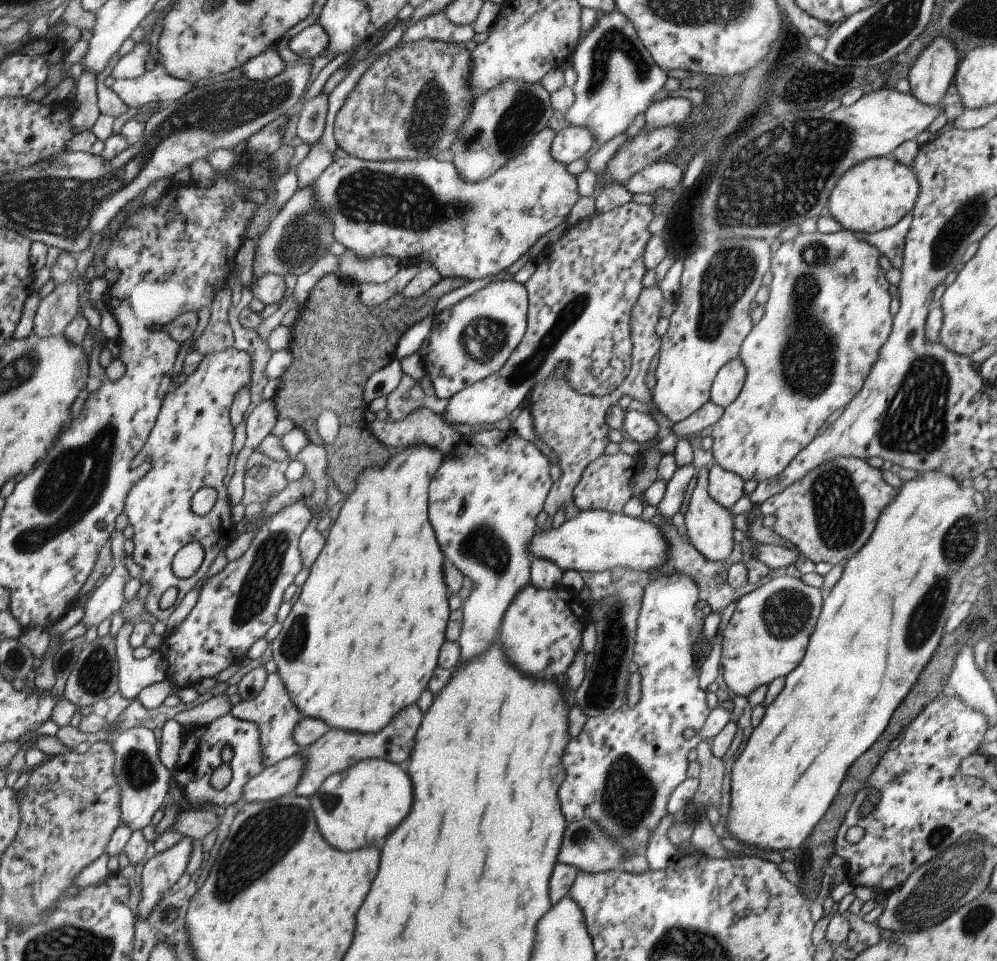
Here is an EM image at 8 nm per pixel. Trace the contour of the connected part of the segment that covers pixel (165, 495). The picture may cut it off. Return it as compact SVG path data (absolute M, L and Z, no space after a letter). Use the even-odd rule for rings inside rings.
M234 348L203 357L202 362L191 375L187 376L184 384L172 385L169 393L164 397L160 412L158 413L154 428L150 431L144 448L134 457L133 468L150 464L149 471L130 489L125 509L130 524L128 534L132 538L135 549L132 554L133 561L142 567L140 583L151 582L150 597L145 600L146 608L160 622L167 623L170 614L182 602L182 598L196 582L204 580L206 572L218 556L218 552L226 548L240 533L240 526L234 524L231 509L238 498L238 492L227 486L224 477L227 475L229 458L237 448L233 438L234 426L231 424L230 409L236 393L244 386L251 384L253 373L251 356L246 352ZM210 487L218 493L212 510L207 515L197 515L190 506L192 497L199 488ZM191 542L199 542L205 552L201 567L187 579L181 579L173 573L172 563L176 552Z

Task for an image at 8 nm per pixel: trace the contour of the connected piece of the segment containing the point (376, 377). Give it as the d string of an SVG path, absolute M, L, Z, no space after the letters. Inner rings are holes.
M396 358L390 364L372 374L363 388L363 401L365 404L369 406L376 398L388 396L393 390L396 390L402 375L404 374L400 361Z

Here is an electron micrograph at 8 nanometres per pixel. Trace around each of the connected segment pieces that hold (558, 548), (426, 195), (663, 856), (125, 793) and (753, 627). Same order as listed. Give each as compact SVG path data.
M602 509L580 511L575 517L564 521L558 529L552 529L552 526L546 531L538 528L530 542L524 543L524 550L532 558L556 563L563 571L574 569L579 572L618 569L642 572L659 569L669 559L669 542L656 524L624 512L611 513Z
M546 127L537 132L534 138L506 164L503 164L492 176L486 180L477 183L466 182L456 170L454 163L450 161L441 162L434 157L427 159L406 159L403 161L365 161L364 159L353 157L337 158L329 165L320 176L315 180L313 187L315 190L315 199L319 202L319 211L324 211L331 220L333 228L333 238L347 249L355 253L357 257L367 261L374 257L382 255L393 256L404 266L415 265L422 260L428 260L431 266L438 269L442 277L460 277L466 280L476 280L486 278L486 276L496 275L502 270L508 269L523 254L528 252L529 248L541 237L556 228L561 222L566 222L571 208L576 204L579 196L577 192L577 178L566 169L566 165L557 161L551 153L551 144L556 136L556 132Z
M668 813L660 819L657 827L650 833L643 857L649 862L649 868L658 870L668 866L672 857L679 855L677 846L668 839L668 828L674 822L673 814Z
M147 727L121 730L110 739L115 750L114 772L121 790L121 820L132 830L142 830L152 822L154 812L165 804L172 772L162 764L155 732Z
M776 577L762 586L754 589L753 591L741 596L736 604L736 609L728 622L728 625L723 630L723 643L721 650L721 664L722 664L722 678L726 682L728 688L734 691L734 694L741 697L748 697L751 692L754 692L756 688L766 684L767 686L777 678L786 678L801 662L804 658L810 635L814 632L821 608L823 605L822 592L818 587L810 586L802 581L800 578L795 577Z

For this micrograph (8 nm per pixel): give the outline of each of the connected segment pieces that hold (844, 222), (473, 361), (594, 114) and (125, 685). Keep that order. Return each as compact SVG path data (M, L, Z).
M876 157L855 164L840 177L831 192L828 208L832 218L840 222L843 229L858 235L875 233L894 226L906 213L910 213L918 195L919 180L911 167L900 164L892 157Z
M514 279L496 281L435 316L436 322L430 331L430 340L422 361L425 374L430 376L438 398L449 399L463 388L496 372L508 360L525 335L528 303L528 293L524 283L518 283Z
M618 9L599 15L595 25L591 30L585 32L579 40L578 46L570 55L568 63L576 70L577 79L571 88L575 100L565 113L566 119L571 125L589 128L591 133L594 134L595 144L584 156L586 162L588 162L588 158L607 140L618 136L621 132L626 132L630 122L638 114L644 114L645 110L653 103L654 94L664 88L667 72L654 62L644 43L638 38L630 19Z
M126 621L122 624L115 636L116 654L119 664L119 692L125 697L137 698L141 690L148 685L160 682L169 677L169 662L165 655L164 649L160 649L156 655L151 657L150 661L137 659L133 655L133 648L130 644L131 632L133 631L133 622Z

